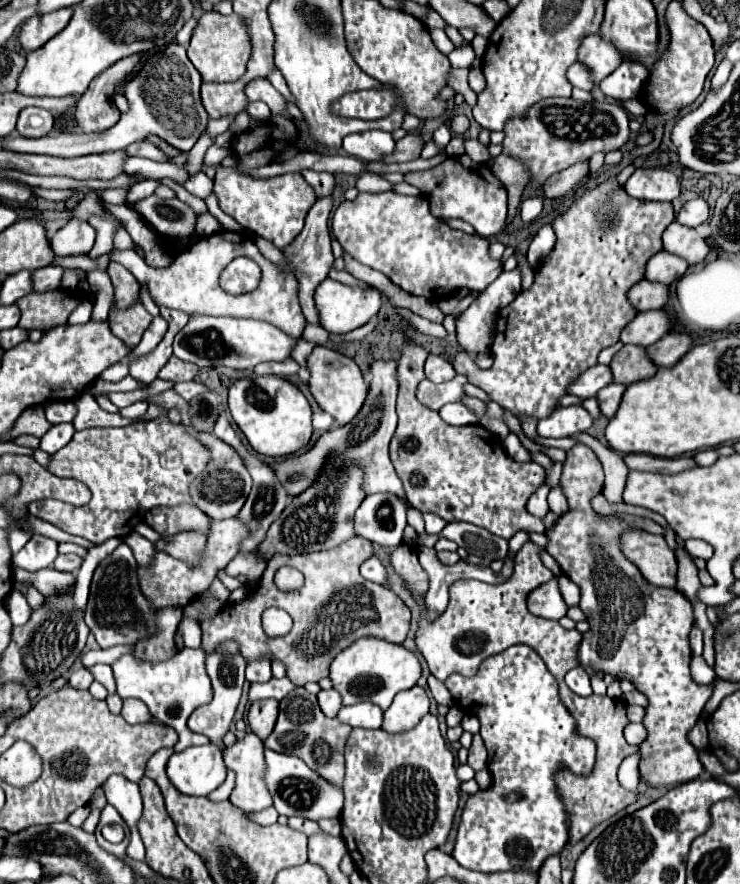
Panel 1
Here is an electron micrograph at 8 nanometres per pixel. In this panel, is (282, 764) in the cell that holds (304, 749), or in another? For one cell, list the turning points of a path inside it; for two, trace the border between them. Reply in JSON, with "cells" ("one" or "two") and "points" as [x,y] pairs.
{"cells":"two","points":[[266,748],[272,749],[277,753],[296,755],[311,769],[317,771],[323,779],[329,781],[330,784],[342,787]]}

